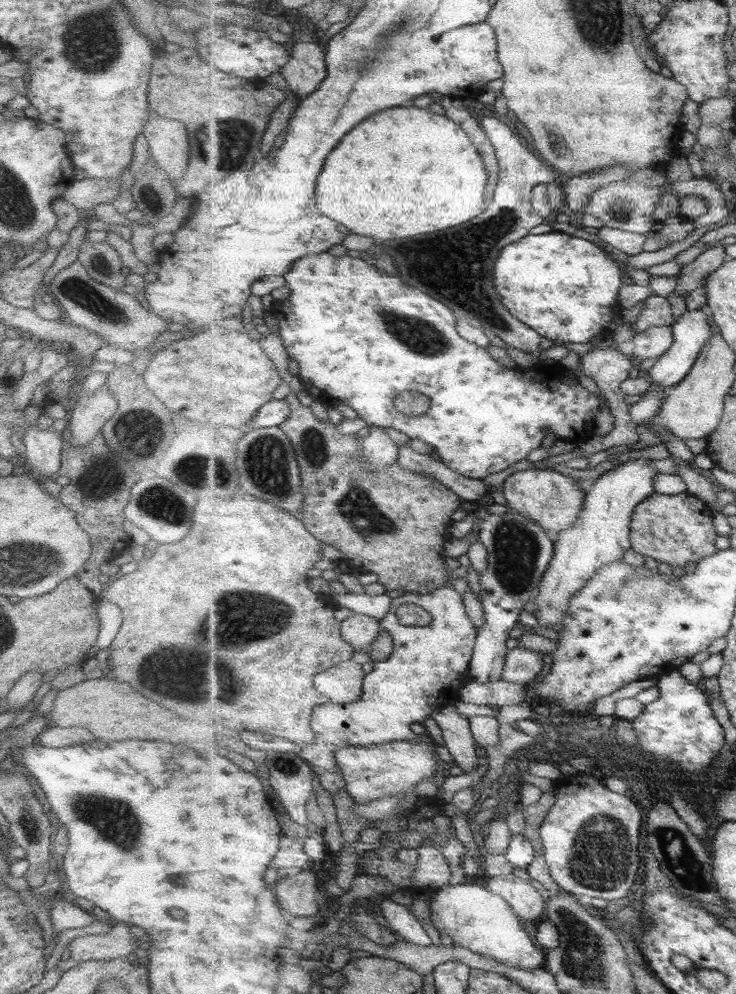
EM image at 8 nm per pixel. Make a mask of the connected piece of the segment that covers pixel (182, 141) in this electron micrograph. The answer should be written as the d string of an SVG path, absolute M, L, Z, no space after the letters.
M149 117L141 132L147 141L147 152L153 157L154 164L161 168L170 180L182 178L188 165L188 140L184 124L177 119Z

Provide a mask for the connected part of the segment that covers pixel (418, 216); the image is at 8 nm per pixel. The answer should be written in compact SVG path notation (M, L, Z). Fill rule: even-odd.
M409 104L407 108L397 106L391 110L383 110L381 114L375 114L371 118L365 118L359 126L355 126L355 130L351 130L351 134L347 134L347 138L343 138L327 157L323 172L319 175L316 199L318 207L324 215L337 220L342 225L345 224L355 234L363 234L363 236L371 236L371 238L383 238L383 240L407 238L407 236L417 236L417 234L429 234L435 230L445 230L445 228L463 224L475 216L478 217L487 208L483 207L483 204L485 204L485 188L487 188L489 177L486 163L483 162L478 147L474 145L470 135L463 130L462 126L459 126L459 123L453 122L445 114L435 114L435 112L429 112L429 108L417 108Z

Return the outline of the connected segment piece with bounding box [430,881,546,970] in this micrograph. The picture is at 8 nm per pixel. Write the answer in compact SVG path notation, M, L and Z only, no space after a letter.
M467 881L430 891L430 910L433 926L447 934L454 944L520 969L545 967L546 956L543 956L541 945L533 937L533 931L524 926L524 920L505 899L487 886Z

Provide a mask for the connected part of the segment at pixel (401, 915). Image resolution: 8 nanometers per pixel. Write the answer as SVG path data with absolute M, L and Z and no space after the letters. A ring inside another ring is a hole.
M385 899L381 904L385 920L403 939L409 943L431 946L433 942L429 934L425 932L423 924L413 916L413 912L409 909L389 899Z

